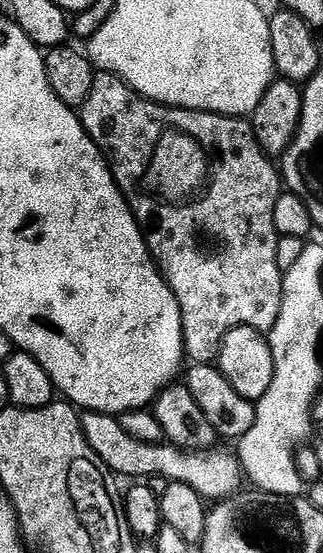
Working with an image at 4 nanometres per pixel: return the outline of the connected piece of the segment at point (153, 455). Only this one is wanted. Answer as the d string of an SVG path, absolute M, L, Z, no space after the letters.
M84 412L80 416L80 423L86 440L89 441L90 448L105 461L107 467L112 471L112 474L116 476L161 477L163 481L166 482L187 484L207 501L222 501L228 499L242 488L239 487L242 483L245 483L243 466L239 463L238 454L219 451L220 449L212 449L210 451L184 451L174 444L151 444L137 441L136 438L130 437L129 433L125 432L125 429L121 427L116 416L101 414L99 412Z

